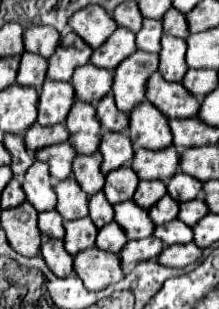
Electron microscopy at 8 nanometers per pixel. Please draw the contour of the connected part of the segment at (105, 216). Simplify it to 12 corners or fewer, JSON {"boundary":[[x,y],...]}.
{"boundary":[[103,192],[89,198],[89,216],[103,228],[115,216]]}

